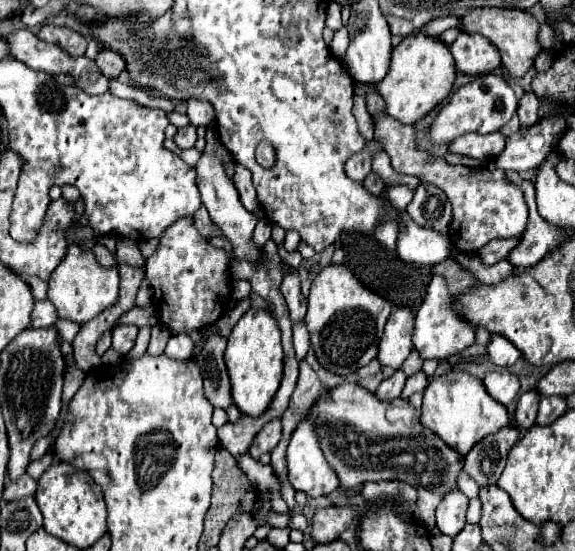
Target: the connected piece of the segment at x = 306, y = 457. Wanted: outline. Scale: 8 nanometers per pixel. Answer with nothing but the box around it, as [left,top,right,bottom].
[287,412,339,498]

